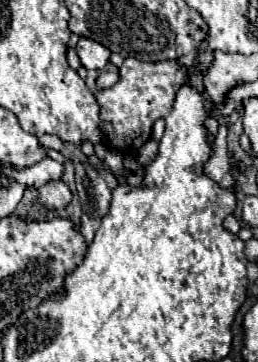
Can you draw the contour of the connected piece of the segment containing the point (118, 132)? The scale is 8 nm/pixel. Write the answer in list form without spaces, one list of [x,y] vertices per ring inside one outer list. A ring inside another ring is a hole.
[[[125,58],[119,68],[119,82],[109,90],[101,90],[95,94],[97,104],[101,106],[101,132],[103,146],[119,152],[121,156],[137,156],[139,148],[151,138],[151,128],[157,118],[165,118],[171,108],[175,94],[181,86],[197,86],[203,92],[201,74],[195,68],[185,68],[177,60],[165,62],[141,62],[137,58]]]

